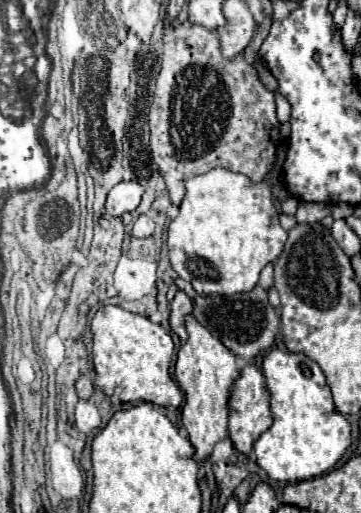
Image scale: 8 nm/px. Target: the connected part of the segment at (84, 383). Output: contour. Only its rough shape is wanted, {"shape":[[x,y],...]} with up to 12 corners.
{"shape":[[79,377],[75,383],[81,399],[91,399],[93,381],[89,377]]}

